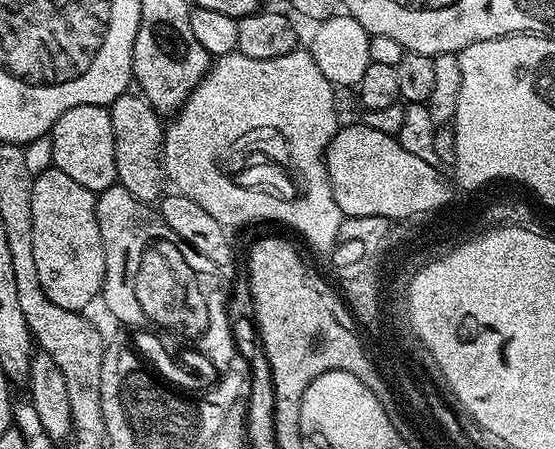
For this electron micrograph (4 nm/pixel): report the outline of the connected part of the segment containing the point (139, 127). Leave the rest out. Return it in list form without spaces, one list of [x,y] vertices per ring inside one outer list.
[[[135,91],[125,92],[112,101],[109,112],[113,123],[113,139],[115,140],[117,181],[122,192],[126,196],[128,193],[129,196],[136,197],[139,201],[158,202],[164,192],[163,185],[165,186],[163,172],[165,125],[161,120],[161,115],[142,95]]]

